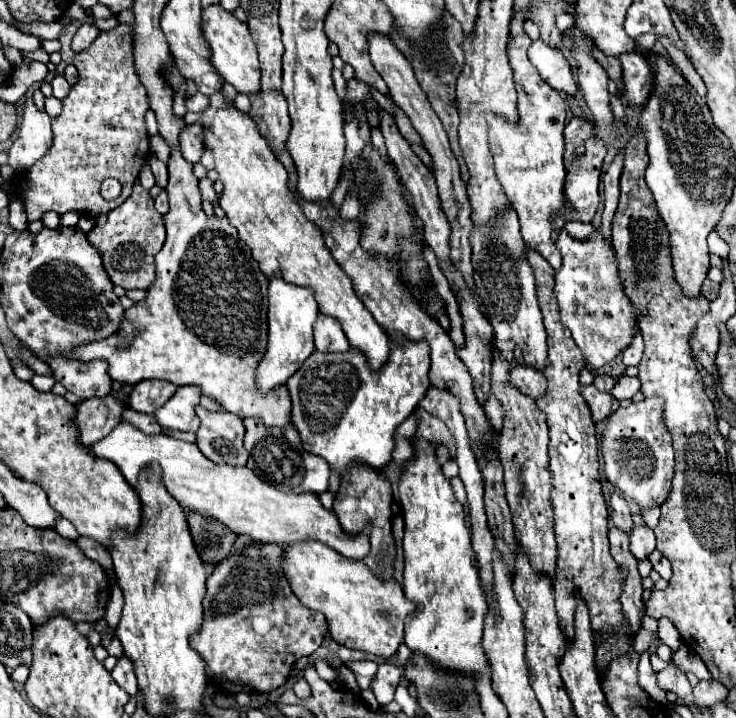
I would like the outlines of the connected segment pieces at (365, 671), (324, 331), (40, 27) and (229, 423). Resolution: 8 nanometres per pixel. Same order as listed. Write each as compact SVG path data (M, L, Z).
M351 660L351 662L347 662L347 666L355 672L357 686L359 686L361 690L367 690L367 688L369 688L369 684L371 684L373 674L377 672L377 664L375 664L375 662L369 662L369 660L363 660L363 662Z
M319 314L317 322L315 322L315 348L319 352L345 352L345 350L349 350L347 336L345 336L341 324L337 322L337 318L333 320L331 316Z
M13 20L13 26L25 34L31 34L31 36L37 36L37 38L59 38L61 32L65 30L65 26L57 20L57 22L51 22L51 24L43 24L43 22L19 22L19 20Z
M197 406L197 416L201 418L201 426L197 430L197 446L205 458L217 464L245 466L247 454L243 446L243 420L225 410L209 412L201 406Z

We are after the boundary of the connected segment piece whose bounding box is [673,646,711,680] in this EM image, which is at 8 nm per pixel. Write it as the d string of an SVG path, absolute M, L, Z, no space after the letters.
M681 646L681 648L675 652L673 660L677 662L677 666L679 666L681 670L685 670L685 672L693 672L699 680L711 680L709 670L703 666L703 662L701 662L689 648Z

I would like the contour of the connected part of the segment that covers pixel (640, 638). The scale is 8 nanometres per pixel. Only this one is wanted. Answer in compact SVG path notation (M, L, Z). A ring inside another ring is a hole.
M641 630L641 632L635 636L633 650L635 650L637 654L643 654L643 652L649 648L651 640L653 640L653 634L651 634L651 632L647 632L647 630Z

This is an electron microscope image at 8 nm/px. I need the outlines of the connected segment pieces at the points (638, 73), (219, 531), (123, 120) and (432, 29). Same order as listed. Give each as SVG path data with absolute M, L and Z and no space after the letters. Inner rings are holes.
M629 52L619 56L623 64L623 84L625 84L625 100L629 104L645 104L649 98L649 90L653 88L653 70L649 70L649 62L639 52Z
M185 510L185 514L187 514L193 544L197 546L201 560L205 564L221 562L231 552L237 534L227 526L221 526L221 522L213 518L205 518L203 514L195 514L193 510ZM207 520L209 520L209 528L207 528Z
M117 24L113 30L103 30L85 52L75 54L73 64L78 70L79 77L69 96L63 100L61 116L53 120L53 146L47 152L47 156L43 156L35 166L31 166L25 174L21 174L23 182L29 184L29 190L17 194L23 200L29 222L41 220L47 210L55 210L57 214L77 210L85 216L107 214L109 210L121 206L129 198L131 186L137 180L139 170L149 156L149 134L145 128L145 112L149 104L147 104L147 92L137 80L137 74L133 70L131 26ZM105 178L117 178L123 186L119 198L111 202L105 200L99 192L101 180Z
M445 10L445 14L433 26L429 26L429 32L423 34L421 38L417 38L417 40L409 40L407 36L403 36L397 26L393 26L389 34L391 34L391 40L397 46L397 50L411 62L421 90L429 96L429 102L431 102L435 114L441 118L443 128L445 128L447 136L449 136L449 142L451 142L451 150L453 150L455 158L461 164L461 178L467 182L469 180L469 172L467 172L467 166L463 162L459 140L457 140L459 114L457 114L457 104L455 104L455 84L457 84L457 78L459 78L459 74L463 70L463 64L465 64L465 60L463 60L463 46L461 46L463 44L461 24Z

